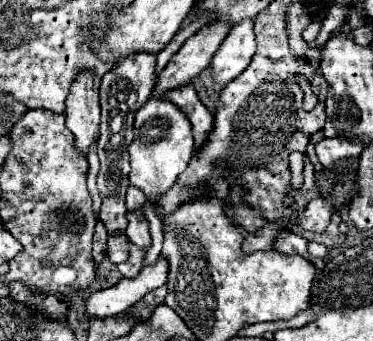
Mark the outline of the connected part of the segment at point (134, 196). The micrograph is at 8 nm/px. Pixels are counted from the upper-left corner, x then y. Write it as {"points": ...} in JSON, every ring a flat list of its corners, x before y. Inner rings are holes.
{"points":[[129,187,127,189,127,209,135,209,135,207,143,207,147,201,145,193,139,191,137,187]]}

